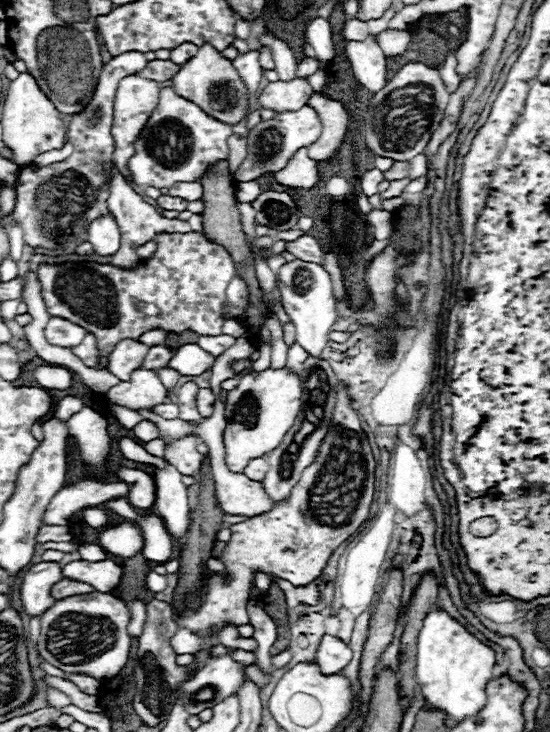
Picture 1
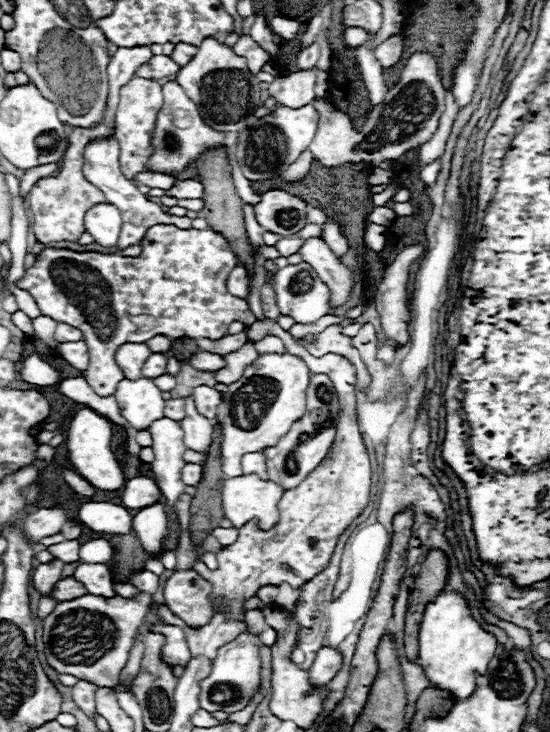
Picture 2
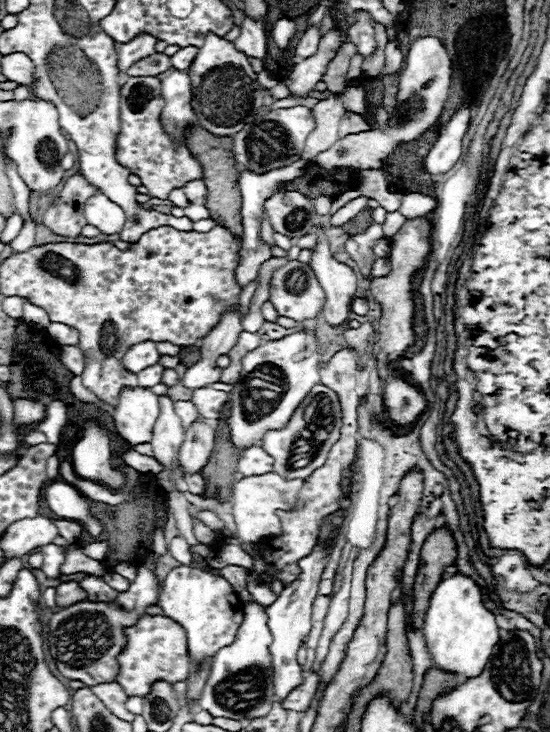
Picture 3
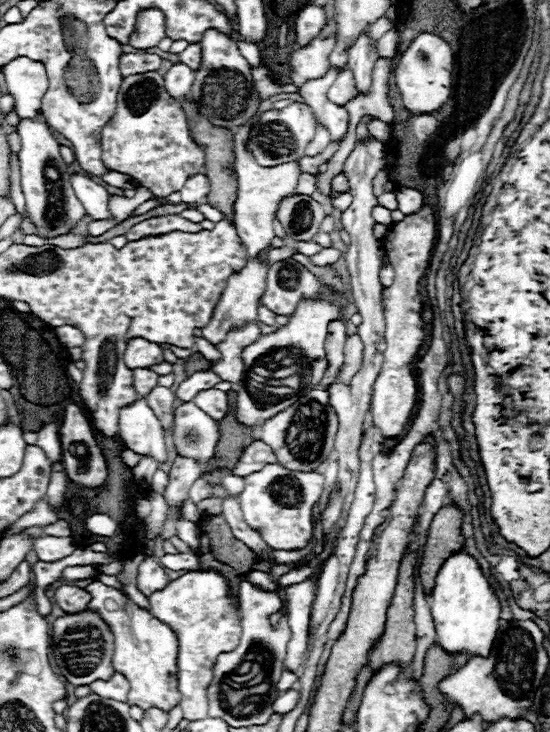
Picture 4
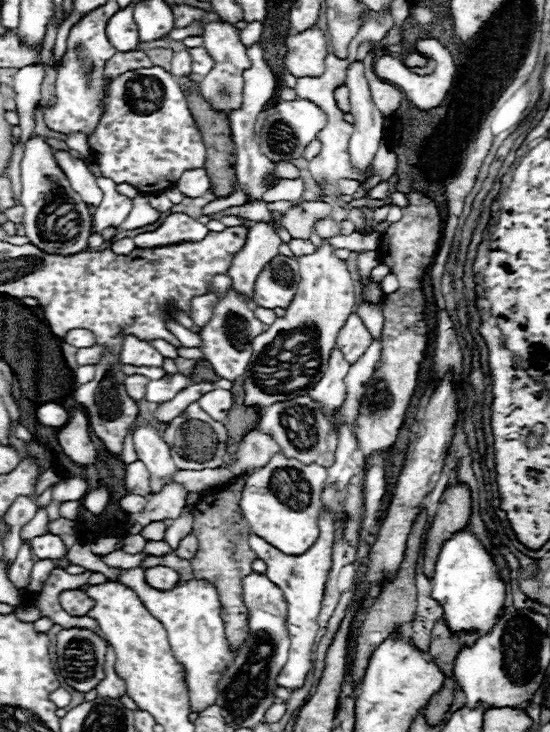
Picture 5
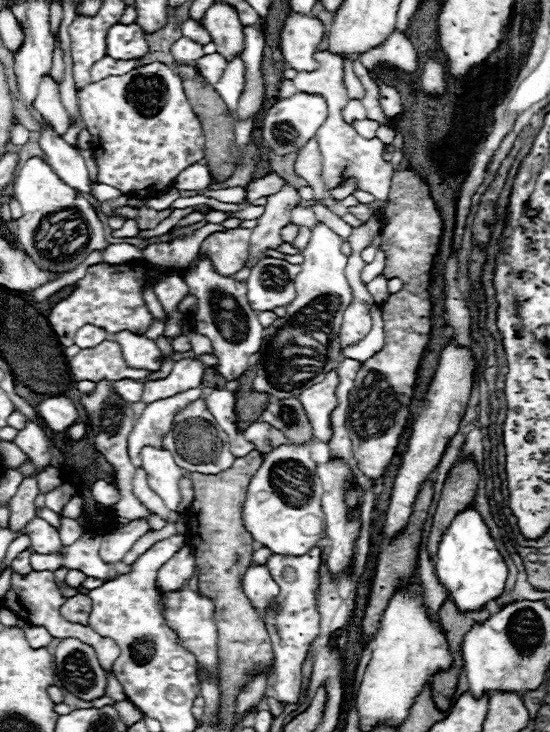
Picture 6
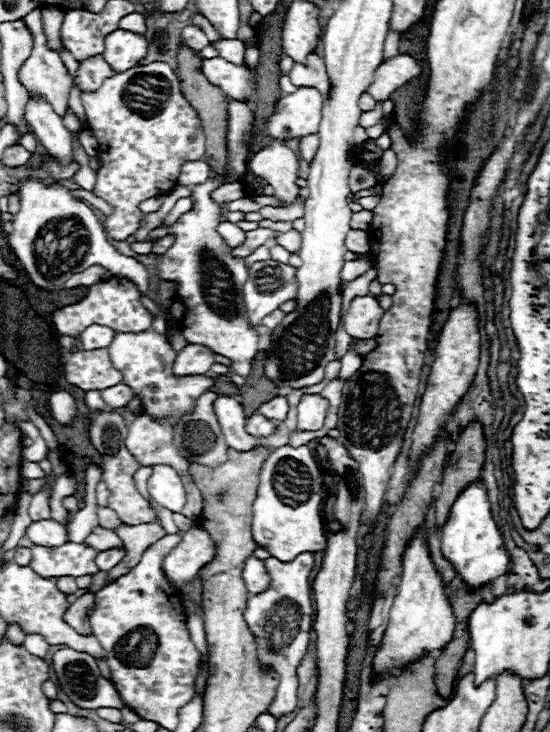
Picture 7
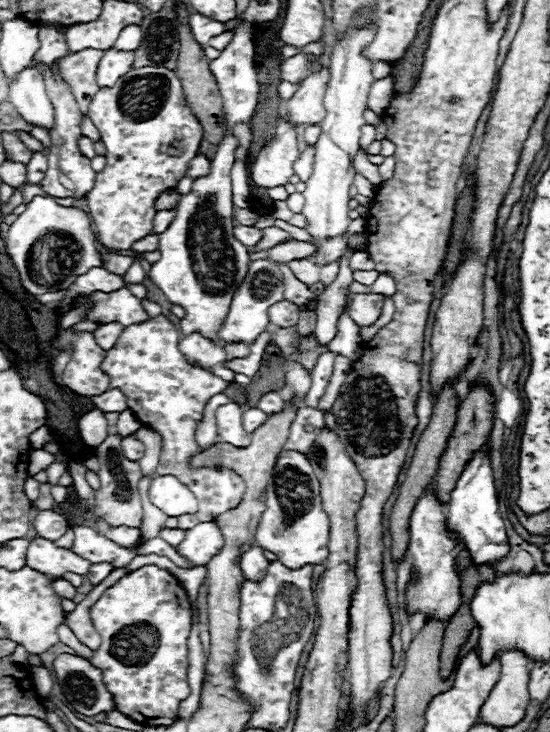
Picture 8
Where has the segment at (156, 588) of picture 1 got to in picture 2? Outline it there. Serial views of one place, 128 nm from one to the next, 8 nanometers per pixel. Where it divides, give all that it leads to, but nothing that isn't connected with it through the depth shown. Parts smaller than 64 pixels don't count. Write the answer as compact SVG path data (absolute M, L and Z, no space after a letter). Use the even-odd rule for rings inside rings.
M146 570L138 572L138 574L132 574L128 580L130 580L132 586L136 586L138 590L148 592L148 594L154 594L156 588L158 588L158 576L152 574L152 572L146 572Z

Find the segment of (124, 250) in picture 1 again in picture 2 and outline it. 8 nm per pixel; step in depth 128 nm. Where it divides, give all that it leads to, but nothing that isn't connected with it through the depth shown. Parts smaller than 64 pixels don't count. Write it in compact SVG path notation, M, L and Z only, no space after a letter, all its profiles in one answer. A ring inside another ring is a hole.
M114 134L108 136L108 138L96 138L96 140L92 140L84 148L84 176L104 192L106 202L116 204L116 208L120 208L120 214L122 214L122 230L120 230L120 238L118 238L118 248L128 248L132 244L138 244L144 238L144 232L150 226L156 226L156 224L172 224L172 226L182 228L182 230L192 228L192 220L190 218L166 214L158 204L150 202L136 188L136 184L130 182L122 174L120 160L118 158L120 158L120 146L118 146L118 140L114 138Z

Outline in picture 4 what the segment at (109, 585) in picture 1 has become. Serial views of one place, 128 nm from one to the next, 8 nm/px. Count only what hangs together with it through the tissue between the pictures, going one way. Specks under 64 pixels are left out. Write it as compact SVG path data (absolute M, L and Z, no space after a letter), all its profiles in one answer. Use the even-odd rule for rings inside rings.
M94 580L86 586L86 590L92 594L92 600L88 604L88 610L94 610L100 614L100 618L110 626L114 634L114 656L112 666L116 672L124 674L130 682L128 692L128 704L136 704L144 710L148 708L160 708L160 710L172 710L176 704L180 704L182 694L178 692L178 640L176 634L160 620L156 620L148 610L136 606L126 594L112 586L104 586L102 582Z

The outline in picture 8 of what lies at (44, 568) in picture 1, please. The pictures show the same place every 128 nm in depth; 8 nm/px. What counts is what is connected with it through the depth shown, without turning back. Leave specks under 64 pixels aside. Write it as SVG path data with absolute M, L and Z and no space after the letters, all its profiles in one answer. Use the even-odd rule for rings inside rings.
M42 510L34 520L34 530L38 536L44 536L46 540L56 542L68 530L68 524L60 514L52 510Z

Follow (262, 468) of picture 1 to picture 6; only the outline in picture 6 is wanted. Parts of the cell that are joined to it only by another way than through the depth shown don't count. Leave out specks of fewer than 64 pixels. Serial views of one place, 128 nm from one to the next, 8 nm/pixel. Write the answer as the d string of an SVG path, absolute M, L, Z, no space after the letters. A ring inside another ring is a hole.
M252 422L246 430L244 430L244 436L248 442L256 444L256 450L262 452L262 454L268 454L272 448L280 446L280 444L288 444L290 440L274 426L266 424L266 422Z

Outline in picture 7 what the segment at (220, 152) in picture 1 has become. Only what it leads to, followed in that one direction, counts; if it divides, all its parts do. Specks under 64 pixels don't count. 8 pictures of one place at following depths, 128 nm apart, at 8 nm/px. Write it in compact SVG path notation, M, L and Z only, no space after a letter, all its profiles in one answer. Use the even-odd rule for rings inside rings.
M188 24L184 30L182 30L182 40L194 50L194 52L200 52L202 48L206 48L210 42L204 34L204 30L196 24Z

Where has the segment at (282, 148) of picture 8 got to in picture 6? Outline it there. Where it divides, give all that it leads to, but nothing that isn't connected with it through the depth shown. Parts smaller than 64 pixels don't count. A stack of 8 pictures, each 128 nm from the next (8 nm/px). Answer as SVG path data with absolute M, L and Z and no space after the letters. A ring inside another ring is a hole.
M284 182L278 192L268 196L266 212L258 218L258 226L252 230L252 252L248 256L248 266L254 266L260 258L266 258L262 252L270 248L278 248L282 244L280 230L290 222L292 208L300 202L298 190Z

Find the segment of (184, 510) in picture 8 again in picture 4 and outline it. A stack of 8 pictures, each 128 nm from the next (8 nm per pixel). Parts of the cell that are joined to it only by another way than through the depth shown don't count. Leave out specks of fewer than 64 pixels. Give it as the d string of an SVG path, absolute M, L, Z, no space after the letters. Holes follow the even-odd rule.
M136 400L120 412L120 438L126 448L142 456L152 456L158 464L166 462L164 430L146 400Z

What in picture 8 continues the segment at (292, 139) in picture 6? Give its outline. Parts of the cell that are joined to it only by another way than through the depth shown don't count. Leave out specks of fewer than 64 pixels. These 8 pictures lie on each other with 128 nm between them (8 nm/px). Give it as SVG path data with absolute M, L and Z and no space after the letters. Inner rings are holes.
M322 68L314 74L310 74L308 78L304 78L304 82L298 86L296 94L282 102L282 110L288 112L288 118L292 120L292 124L318 124L324 120L326 116L326 108L324 108L324 94L326 94L326 86L330 80L330 72L328 68Z

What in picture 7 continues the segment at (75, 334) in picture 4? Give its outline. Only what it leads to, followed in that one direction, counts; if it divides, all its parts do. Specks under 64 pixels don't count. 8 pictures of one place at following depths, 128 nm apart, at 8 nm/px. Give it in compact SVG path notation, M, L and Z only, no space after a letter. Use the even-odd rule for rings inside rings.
M92 324L82 332L82 346L84 350L98 350L98 348L108 348L112 338L114 338L114 330L108 326L100 326L100 324Z

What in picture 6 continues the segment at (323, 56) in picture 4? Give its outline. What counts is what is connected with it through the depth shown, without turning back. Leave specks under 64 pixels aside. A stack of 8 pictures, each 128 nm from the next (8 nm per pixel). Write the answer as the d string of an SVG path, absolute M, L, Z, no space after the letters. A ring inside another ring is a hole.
M292 12L282 28L280 48L284 62L298 72L312 72L318 68L312 58L318 52L318 44L322 42L324 26L318 18L308 14Z

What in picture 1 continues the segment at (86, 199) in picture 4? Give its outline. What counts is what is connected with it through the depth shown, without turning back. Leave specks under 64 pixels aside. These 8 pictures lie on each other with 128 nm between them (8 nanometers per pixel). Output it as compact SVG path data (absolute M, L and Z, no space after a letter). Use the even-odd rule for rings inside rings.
M112 214L96 218L88 226L88 240L94 246L94 252L100 256L112 256L120 248L120 230Z

